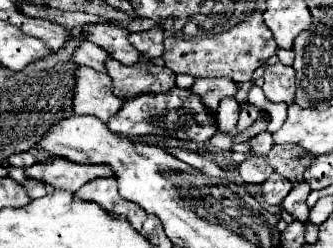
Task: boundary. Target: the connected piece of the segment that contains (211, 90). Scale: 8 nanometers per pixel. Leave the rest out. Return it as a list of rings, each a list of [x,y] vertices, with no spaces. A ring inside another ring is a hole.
[[[197,78],[191,90],[195,90],[195,94],[199,94],[203,102],[207,102],[207,106],[213,108],[213,112],[217,110],[223,98],[237,96],[237,84],[229,78]]]

